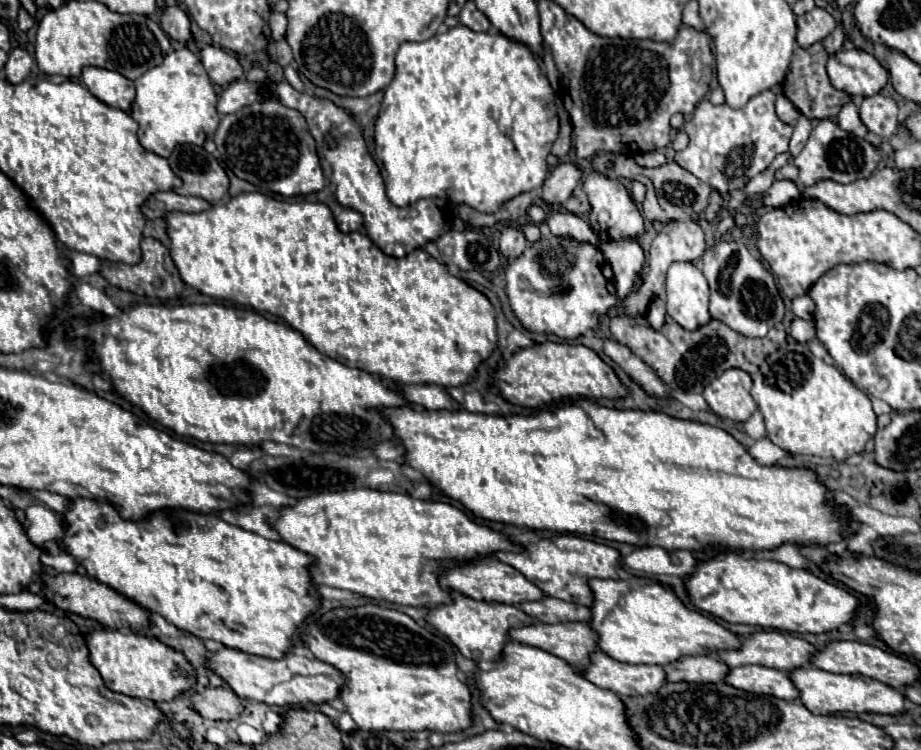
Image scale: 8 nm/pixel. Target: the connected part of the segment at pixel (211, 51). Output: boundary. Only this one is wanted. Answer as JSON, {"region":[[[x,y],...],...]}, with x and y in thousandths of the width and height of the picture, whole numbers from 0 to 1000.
{"region":[[[224,61],[217,67],[217,80],[228,107],[237,115],[245,115],[254,107],[258,107],[265,93],[254,72],[243,69],[239,61]]]}

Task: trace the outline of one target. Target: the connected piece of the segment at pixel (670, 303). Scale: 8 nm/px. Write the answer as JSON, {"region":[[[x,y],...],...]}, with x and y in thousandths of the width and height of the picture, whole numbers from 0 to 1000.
{"region":[[[732,349],[725,357],[725,368],[723,368],[723,408],[725,408],[725,419],[745,440],[754,440],[762,432],[767,432],[767,427],[771,427],[769,419],[769,379],[764,365],[751,352],[751,349]]]}

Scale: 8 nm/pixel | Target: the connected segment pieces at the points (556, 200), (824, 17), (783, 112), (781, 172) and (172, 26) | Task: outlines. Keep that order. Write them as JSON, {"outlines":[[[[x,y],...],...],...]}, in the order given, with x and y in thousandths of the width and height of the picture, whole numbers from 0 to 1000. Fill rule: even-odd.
{"outlines":[[[[608,216],[591,243],[588,264],[595,272],[612,272],[632,237],[632,227],[621,216]]],[[[884,11],[884,13],[875,16],[873,21],[866,21],[864,32],[866,32],[864,56],[871,64],[877,64],[884,56],[895,53],[908,37],[908,27],[893,11]]],[[[847,125],[847,128],[843,131],[843,152],[845,152],[845,157],[847,157],[849,163],[853,163],[853,165],[860,165],[860,163],[869,155],[866,144],[864,144],[851,125]]],[[[860,217],[855,219],[841,229],[841,240],[858,239],[862,243],[866,239],[868,227]]],[[[178,8],[174,21],[174,35],[187,53],[193,53],[193,56],[202,56],[208,48],[206,24],[195,8]]]]}

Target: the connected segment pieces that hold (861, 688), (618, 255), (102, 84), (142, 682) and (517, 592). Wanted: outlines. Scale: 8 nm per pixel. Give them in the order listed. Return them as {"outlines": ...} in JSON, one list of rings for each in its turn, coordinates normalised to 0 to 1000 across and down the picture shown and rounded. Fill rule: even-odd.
{"outlines":[[[[886,888],[866,891],[858,899],[864,917],[869,920],[869,936],[882,952],[908,952],[908,949],[949,949],[949,952],[982,952],[982,925],[969,915],[962,915],[949,904],[940,901],[916,901],[890,893]]],[[[678,317],[654,323],[649,325],[649,331],[656,336],[658,347],[667,360],[667,379],[671,397],[680,397],[686,381],[693,376],[695,363],[699,357],[697,328],[691,323],[691,317]]],[[[96,88],[89,93],[89,107],[93,117],[113,139],[122,144],[130,144],[135,149],[141,147],[145,133],[145,109],[137,107],[128,96],[119,96],[113,91]]],[[[111,837],[96,845],[96,864],[100,885],[124,923],[165,936],[185,936],[213,915],[213,893],[200,872],[159,845],[132,845],[128,840]]],[[[523,744],[510,752],[502,752],[502,755],[493,755],[486,763],[480,765],[478,779],[482,784],[489,784],[502,795],[508,795],[512,800],[519,803],[541,803],[541,805],[556,805],[562,808],[567,803],[582,803],[588,800],[593,792],[580,781],[575,773],[571,773],[560,757],[543,749],[543,747],[532,747],[532,744]]]]}

